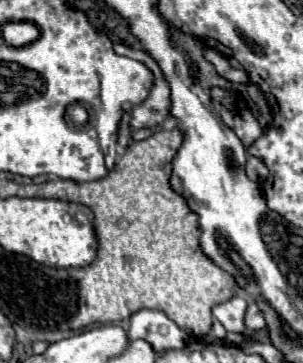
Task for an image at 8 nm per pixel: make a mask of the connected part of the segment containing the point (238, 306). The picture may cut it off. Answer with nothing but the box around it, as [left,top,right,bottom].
[212,296,246,332]

